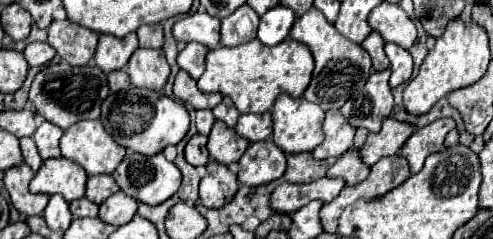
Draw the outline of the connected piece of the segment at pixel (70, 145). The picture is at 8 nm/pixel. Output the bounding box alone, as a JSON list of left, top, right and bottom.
[60,121,124,175]

